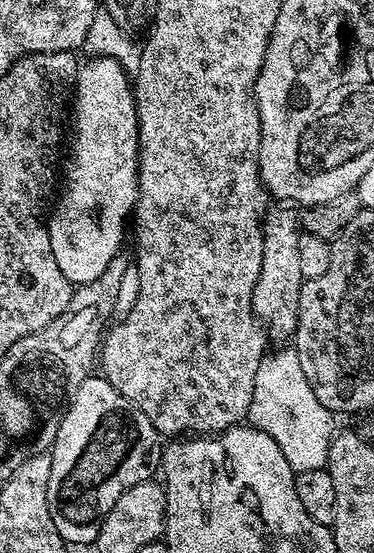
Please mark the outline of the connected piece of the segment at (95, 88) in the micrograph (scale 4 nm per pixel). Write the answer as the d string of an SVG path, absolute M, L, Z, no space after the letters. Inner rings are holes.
M91 57L88 62L88 65L84 64L80 68L73 86L75 150L71 153L71 166L67 169L67 182L64 185L62 182L61 192L58 194L57 200L50 210L49 220L47 221L49 243L53 247L53 259L57 259L57 267L61 267L61 271L65 274L65 279L69 279L72 286L75 287L84 285L85 283L93 283L93 279L97 279L97 275L101 275L101 271L105 271L105 267L109 267L109 263L113 263L115 256L124 248L123 228L126 225L128 228L129 218L135 211L135 200L139 198L139 116L135 110L135 94L133 92L132 78L128 77L127 73L121 67L121 63L117 63L108 57Z

